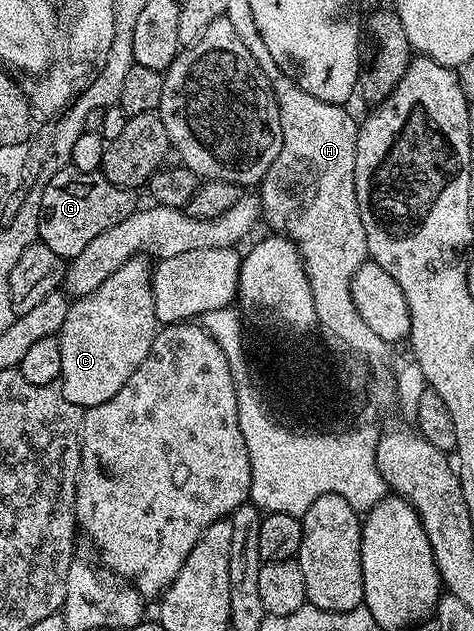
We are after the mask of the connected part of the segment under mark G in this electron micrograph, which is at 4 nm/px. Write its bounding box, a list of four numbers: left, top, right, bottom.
[39,168,134,259]

